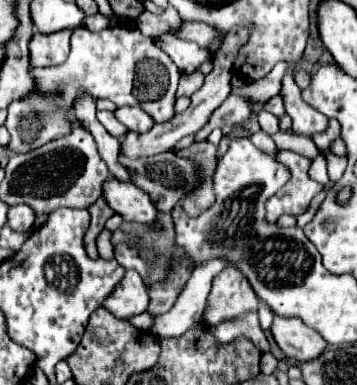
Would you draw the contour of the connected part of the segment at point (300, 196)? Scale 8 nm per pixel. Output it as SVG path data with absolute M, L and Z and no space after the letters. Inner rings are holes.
M279 151L277 159L287 163L287 167L291 171L291 179L271 199L267 199L267 203L265 203L267 223L275 223L281 215L297 217L299 213L303 213L309 207L311 199L323 189L321 183L309 179L309 175L307 175L309 165L311 165L309 157L303 157L293 151Z

